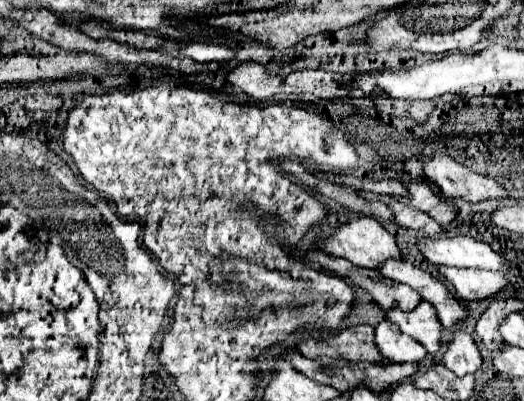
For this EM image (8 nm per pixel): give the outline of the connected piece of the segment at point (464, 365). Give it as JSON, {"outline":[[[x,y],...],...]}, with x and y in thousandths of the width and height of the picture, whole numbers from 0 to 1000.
{"outline":[[[872,823],[868,843],[853,863],[853,878],[845,883],[845,913],[868,928],[872,938],[887,938],[910,928],[918,903],[922,893],[906,848],[891,828]]]}

